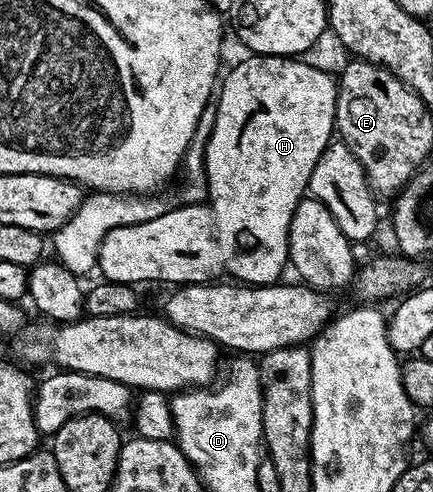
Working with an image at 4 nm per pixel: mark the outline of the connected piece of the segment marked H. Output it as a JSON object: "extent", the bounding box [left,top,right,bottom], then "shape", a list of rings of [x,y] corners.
{"extent":[97,54,338,286],"shape":[[[256,54],[246,55],[246,60],[241,60],[229,73],[224,73],[219,84],[219,95],[216,97],[217,117],[215,118],[215,130],[211,130],[211,138],[207,142],[205,151],[205,174],[209,185],[207,203],[185,204],[177,208],[170,207],[159,218],[151,218],[151,222],[139,222],[131,226],[116,228],[107,238],[103,238],[101,249],[97,255],[97,268],[100,275],[107,280],[114,280],[120,284],[130,286],[142,286],[148,280],[162,280],[168,286],[180,286],[182,284],[204,284],[216,281],[226,272],[226,277],[234,281],[250,286],[259,284],[275,284],[282,279],[281,271],[285,264],[290,263],[289,259],[289,227],[291,218],[299,206],[299,202],[306,195],[311,178],[311,170],[315,170],[315,162],[323,154],[323,150],[334,139],[335,125],[337,122],[337,86],[338,81],[331,73],[309,66],[301,58],[291,56],[259,56]]]}

